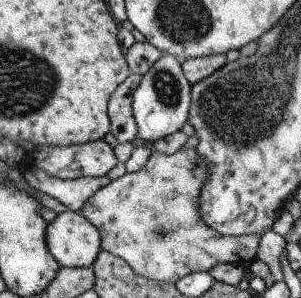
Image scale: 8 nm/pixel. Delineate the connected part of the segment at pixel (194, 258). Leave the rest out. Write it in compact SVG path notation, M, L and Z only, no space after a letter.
M181 148L170 155L151 149L146 164L136 173L125 173L104 187L97 189L79 211L97 228L100 248L124 260L139 276L157 282L172 282L193 271L207 271L217 263L239 267L249 265L256 258L261 234L232 237L220 235L200 219L198 198L210 170L206 160L193 148Z

